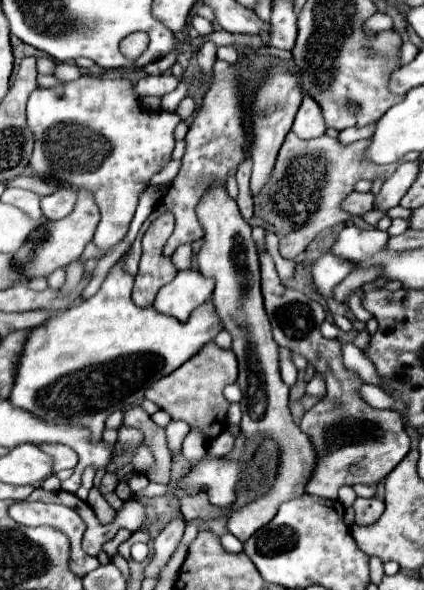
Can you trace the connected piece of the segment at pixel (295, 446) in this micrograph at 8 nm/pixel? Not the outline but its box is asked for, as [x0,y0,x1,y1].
[197,185,317,541]

